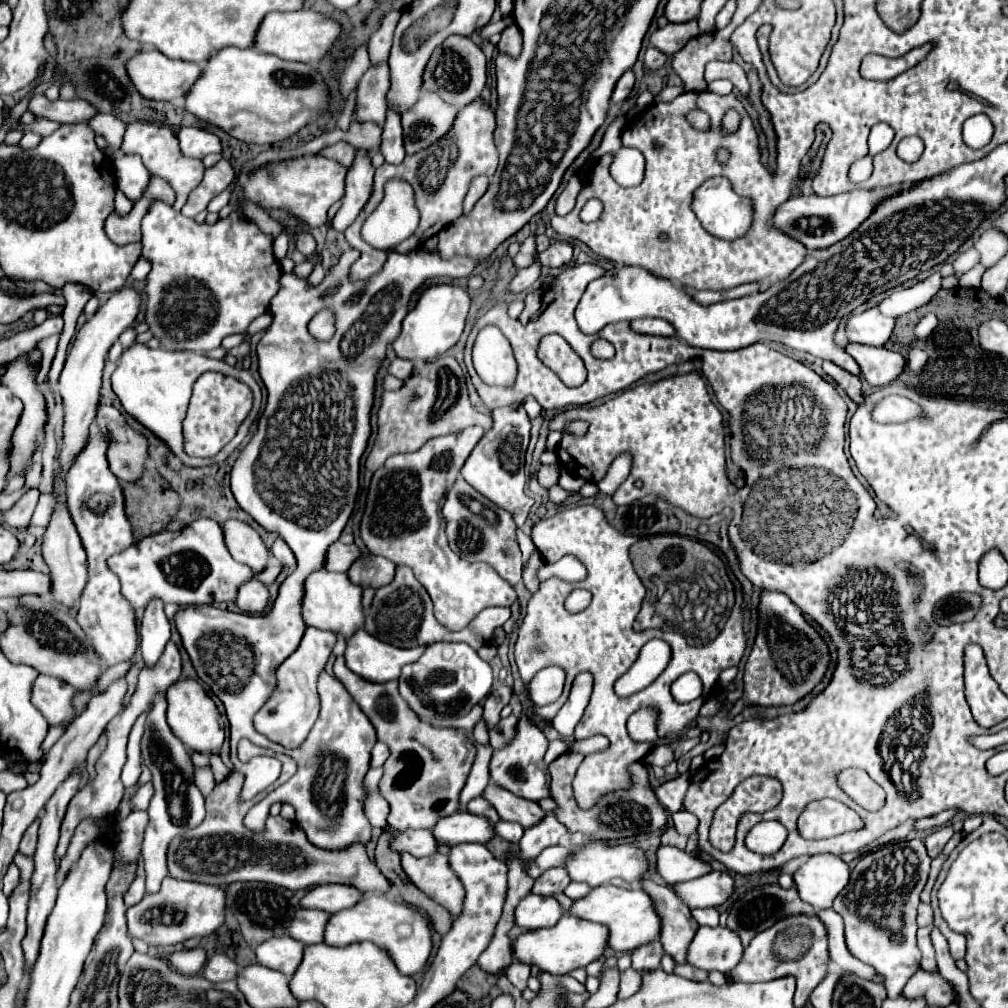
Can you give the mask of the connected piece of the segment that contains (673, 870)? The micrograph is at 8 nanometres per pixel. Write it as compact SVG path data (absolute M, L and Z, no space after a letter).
M658 846L656 870L668 884L676 884L676 882L684 882L684 880L692 880L702 874L708 874L712 870L712 866L704 860L690 856L688 852L680 850L680 848Z

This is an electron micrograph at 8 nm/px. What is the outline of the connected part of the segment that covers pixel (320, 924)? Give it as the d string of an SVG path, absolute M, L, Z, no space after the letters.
M300 908L294 918L288 924L288 936L304 942L304 944L318 944L322 942L324 926L326 926L328 914L322 910L304 910Z

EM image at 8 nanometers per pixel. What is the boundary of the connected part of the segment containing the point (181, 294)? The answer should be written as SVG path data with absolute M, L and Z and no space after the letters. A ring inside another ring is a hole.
M156 202L142 220L142 258L152 264L146 276L146 324L164 350L192 350L206 354L222 344L230 334L246 332L248 324L264 314L270 300L280 290L280 264L272 250L274 238L264 234L254 220L242 212L232 212L216 224L196 224L172 206Z

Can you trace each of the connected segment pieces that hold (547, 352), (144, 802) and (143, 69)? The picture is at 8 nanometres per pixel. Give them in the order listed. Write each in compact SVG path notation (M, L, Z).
M548 334L540 340L538 358L552 372L556 372L558 378L566 382L566 386L580 386L586 380L586 368L582 358L558 334Z
M152 782L140 786L140 788L134 792L134 796L130 798L130 808L132 808L132 810L146 810L150 798L152 798Z
M138 50L128 62L126 62L128 78L134 82L134 88L148 100L176 100L186 94L186 90L194 84L194 80L202 72L202 64L194 62L182 62L166 58L158 50Z

